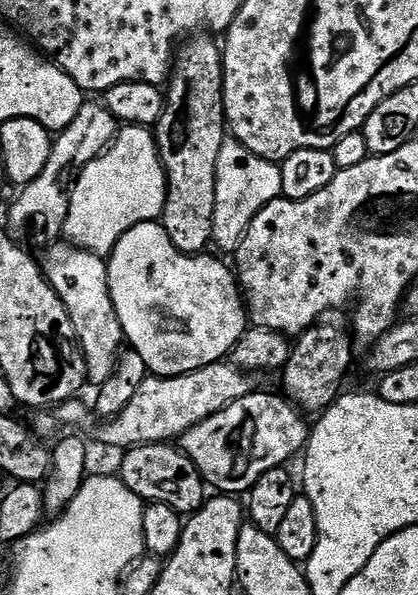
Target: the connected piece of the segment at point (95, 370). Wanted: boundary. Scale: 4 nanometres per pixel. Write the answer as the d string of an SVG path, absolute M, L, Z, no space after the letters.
M55 243L45 253L46 282L54 288L56 295L60 295L60 303L64 303L72 319L72 327L76 327L78 342L86 356L86 380L91 386L100 387L117 367L124 348L122 324L112 303L107 262L95 253L69 243Z

